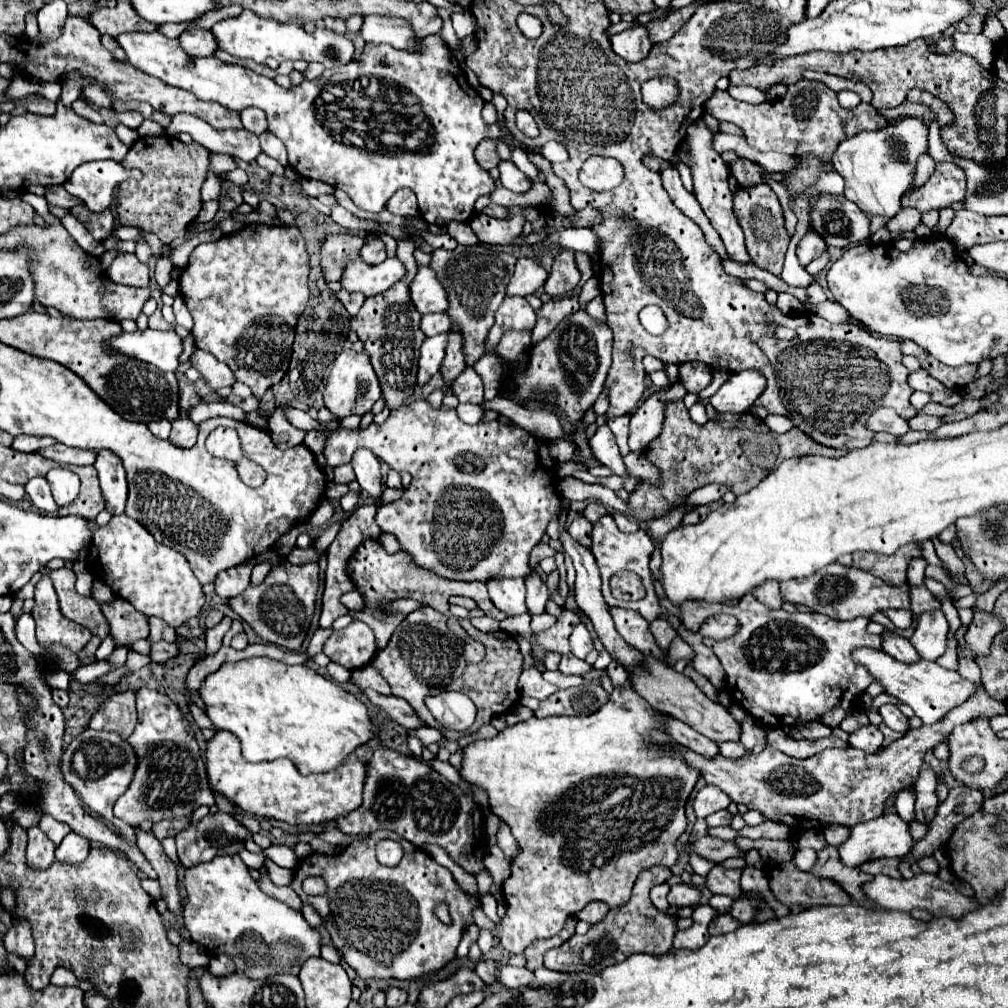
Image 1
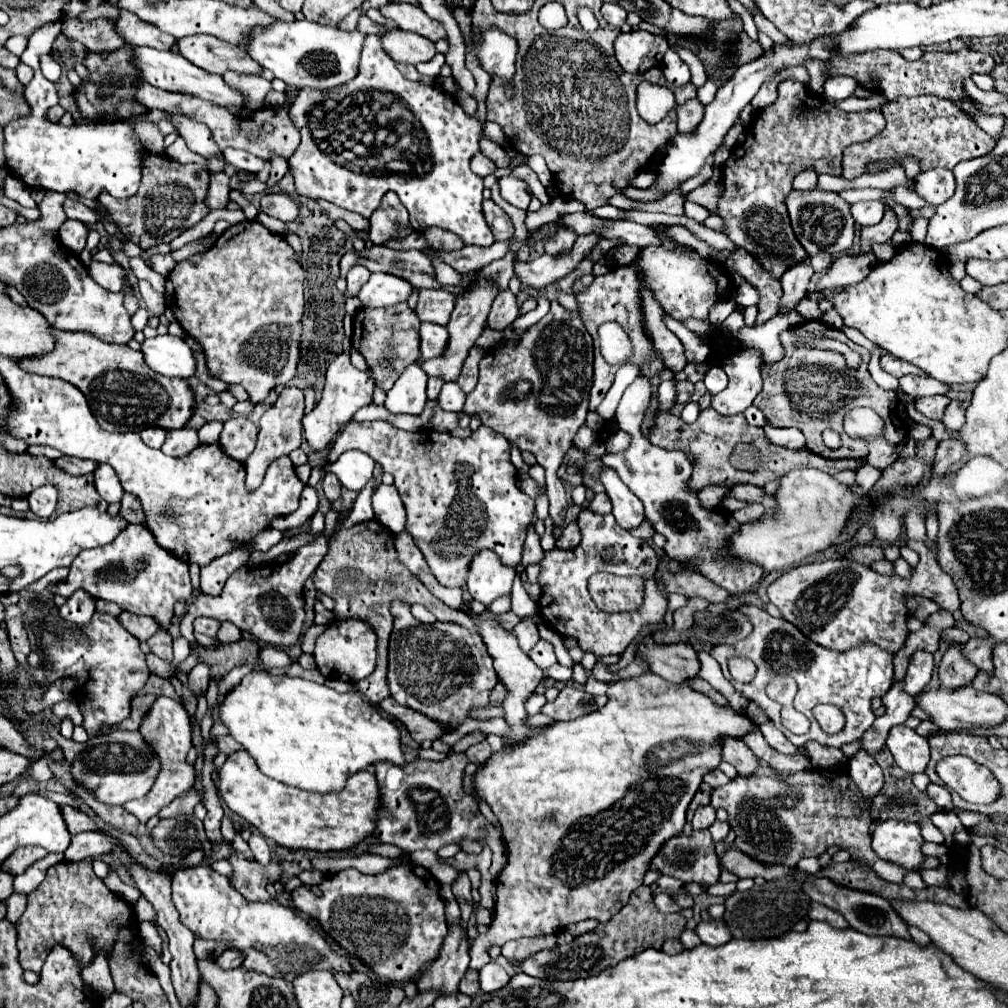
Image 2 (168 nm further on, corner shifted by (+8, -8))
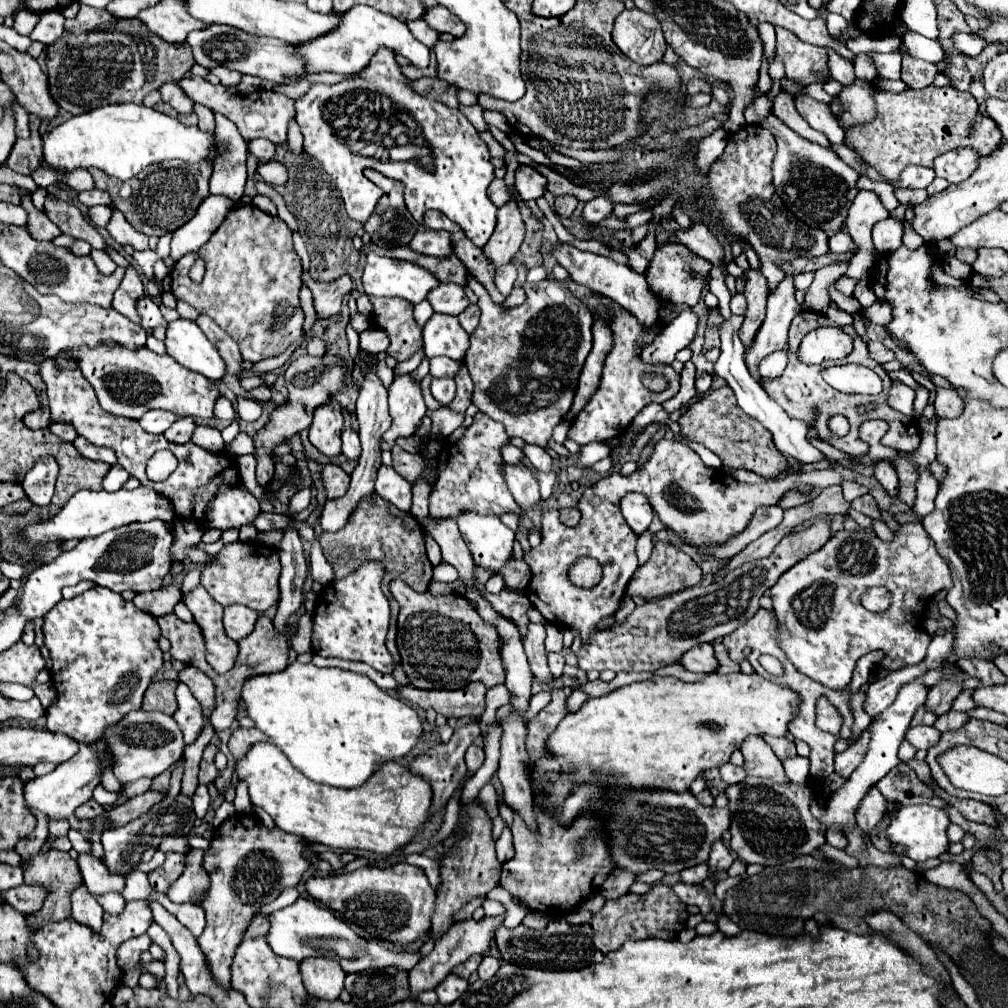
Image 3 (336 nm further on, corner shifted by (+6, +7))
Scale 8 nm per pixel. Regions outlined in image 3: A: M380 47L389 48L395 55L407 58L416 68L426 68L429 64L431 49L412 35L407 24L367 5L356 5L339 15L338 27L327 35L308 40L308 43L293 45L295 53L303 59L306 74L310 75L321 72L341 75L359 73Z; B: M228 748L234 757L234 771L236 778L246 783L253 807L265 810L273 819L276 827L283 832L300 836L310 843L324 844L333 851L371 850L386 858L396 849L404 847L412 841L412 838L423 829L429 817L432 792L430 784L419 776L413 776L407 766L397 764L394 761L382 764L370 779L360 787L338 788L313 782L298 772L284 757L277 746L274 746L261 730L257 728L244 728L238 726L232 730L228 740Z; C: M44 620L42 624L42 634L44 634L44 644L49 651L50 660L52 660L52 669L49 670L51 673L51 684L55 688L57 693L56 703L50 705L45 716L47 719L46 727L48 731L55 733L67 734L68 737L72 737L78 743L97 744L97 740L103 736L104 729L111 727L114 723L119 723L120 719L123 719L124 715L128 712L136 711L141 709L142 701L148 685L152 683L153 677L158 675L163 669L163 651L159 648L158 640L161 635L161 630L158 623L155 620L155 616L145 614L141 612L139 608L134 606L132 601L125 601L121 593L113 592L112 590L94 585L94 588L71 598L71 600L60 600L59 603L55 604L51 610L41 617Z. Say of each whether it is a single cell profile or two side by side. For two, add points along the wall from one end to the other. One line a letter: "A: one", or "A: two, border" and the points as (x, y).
A: one
B: two, border (267, 741), (263, 740), (253, 743), (242, 756), (235, 759)
C: one

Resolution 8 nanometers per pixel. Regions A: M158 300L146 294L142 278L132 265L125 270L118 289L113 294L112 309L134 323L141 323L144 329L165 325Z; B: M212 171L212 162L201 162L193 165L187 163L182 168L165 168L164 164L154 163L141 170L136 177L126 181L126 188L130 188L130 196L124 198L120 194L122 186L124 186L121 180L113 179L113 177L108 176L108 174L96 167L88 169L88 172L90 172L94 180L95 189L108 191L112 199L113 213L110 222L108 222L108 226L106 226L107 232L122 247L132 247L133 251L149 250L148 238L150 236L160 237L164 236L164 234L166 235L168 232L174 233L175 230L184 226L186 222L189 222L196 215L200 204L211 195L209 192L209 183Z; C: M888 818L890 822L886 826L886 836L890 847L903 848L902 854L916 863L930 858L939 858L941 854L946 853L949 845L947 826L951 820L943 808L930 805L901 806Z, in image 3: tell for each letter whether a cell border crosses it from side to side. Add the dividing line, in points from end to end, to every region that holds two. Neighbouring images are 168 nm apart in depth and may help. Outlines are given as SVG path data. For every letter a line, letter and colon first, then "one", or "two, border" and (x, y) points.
A: two, border (146, 294), (142, 295), (134, 303), (137, 316), (141, 322)
B: two, border (113, 209), (116, 208), (138, 231), (149, 236)
C: one

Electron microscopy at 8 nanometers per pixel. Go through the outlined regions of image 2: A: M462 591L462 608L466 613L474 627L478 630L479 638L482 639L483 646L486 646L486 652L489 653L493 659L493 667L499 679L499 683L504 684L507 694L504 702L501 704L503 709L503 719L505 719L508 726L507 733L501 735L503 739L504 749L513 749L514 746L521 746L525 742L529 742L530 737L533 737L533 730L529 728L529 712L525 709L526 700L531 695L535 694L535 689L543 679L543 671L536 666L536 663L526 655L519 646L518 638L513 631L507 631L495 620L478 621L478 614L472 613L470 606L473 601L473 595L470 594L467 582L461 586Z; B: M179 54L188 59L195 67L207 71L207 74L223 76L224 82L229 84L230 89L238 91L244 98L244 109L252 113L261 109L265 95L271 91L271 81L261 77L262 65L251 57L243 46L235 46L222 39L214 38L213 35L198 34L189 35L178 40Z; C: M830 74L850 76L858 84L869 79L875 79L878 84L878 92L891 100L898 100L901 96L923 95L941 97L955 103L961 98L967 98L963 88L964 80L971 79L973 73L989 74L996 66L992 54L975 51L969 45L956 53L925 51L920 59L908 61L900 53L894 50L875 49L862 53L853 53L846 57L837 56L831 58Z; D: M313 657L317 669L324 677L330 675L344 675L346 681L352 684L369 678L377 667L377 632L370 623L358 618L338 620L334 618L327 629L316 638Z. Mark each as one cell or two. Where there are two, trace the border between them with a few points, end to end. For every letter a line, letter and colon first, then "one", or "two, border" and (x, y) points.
A: one
B: two, border (222, 75), (227, 70), (231, 70), (238, 74), (255, 74), (259, 76)
C: one
D: one

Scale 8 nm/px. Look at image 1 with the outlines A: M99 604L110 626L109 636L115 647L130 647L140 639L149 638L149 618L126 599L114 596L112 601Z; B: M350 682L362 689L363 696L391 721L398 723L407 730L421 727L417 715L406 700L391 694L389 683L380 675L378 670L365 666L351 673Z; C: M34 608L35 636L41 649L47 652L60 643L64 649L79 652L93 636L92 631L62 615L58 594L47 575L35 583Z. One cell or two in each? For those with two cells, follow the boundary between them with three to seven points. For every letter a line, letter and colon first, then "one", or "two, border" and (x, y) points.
A: one
B: two, border (362, 689), (372, 688), (378, 692), (390, 694)
C: one

